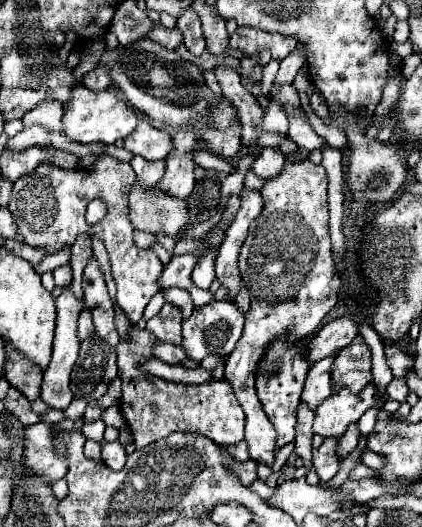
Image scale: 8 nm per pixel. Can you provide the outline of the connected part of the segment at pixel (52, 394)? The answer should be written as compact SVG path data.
M66 286L62 288L62 294L56 300L58 306L58 318L56 318L56 336L54 336L54 354L52 354L52 362L48 366L48 370L44 372L44 382L42 382L42 400L56 410L66 410L72 402L72 392L70 392L70 372L72 366L76 364L78 358L78 350L80 350L80 342L76 336L76 322L78 322L78 314L82 308L82 300L76 300L76 296L72 294L72 290Z

